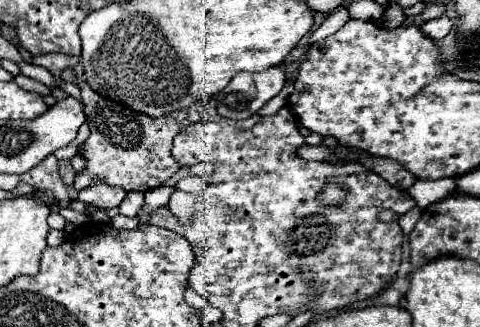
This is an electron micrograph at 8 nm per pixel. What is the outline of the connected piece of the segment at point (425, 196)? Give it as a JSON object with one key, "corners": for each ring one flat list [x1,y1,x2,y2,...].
{"corners":[[416,181,408,193,412,195,412,199,416,201,418,207,428,207,444,197,448,197,450,193,456,191,454,181]]}

